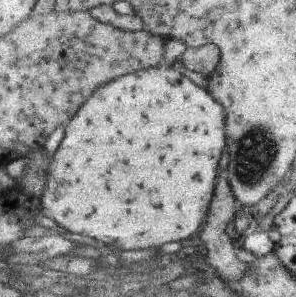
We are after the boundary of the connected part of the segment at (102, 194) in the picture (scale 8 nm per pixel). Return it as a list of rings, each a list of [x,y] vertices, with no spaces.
[[[155,67],[140,69],[135,73],[119,77],[117,81],[111,81],[111,83],[103,85],[101,89],[97,89],[97,93],[93,93],[93,97],[89,97],[89,101],[81,107],[81,113],[77,113],[77,117],[73,117],[73,121],[67,125],[67,135],[53,159],[53,165],[49,171],[49,185],[45,187],[45,193],[43,193],[44,215],[58,223],[61,230],[89,235],[107,245],[117,245],[121,249],[147,249],[147,247],[159,247],[159,245],[171,243],[171,241],[189,239],[201,229],[203,221],[207,219],[209,205],[215,197],[219,161],[227,147],[225,131],[227,131],[225,107],[207,89],[197,87],[191,79],[181,75],[179,71],[175,71],[173,68],[163,69],[161,67],[158,69]]]

